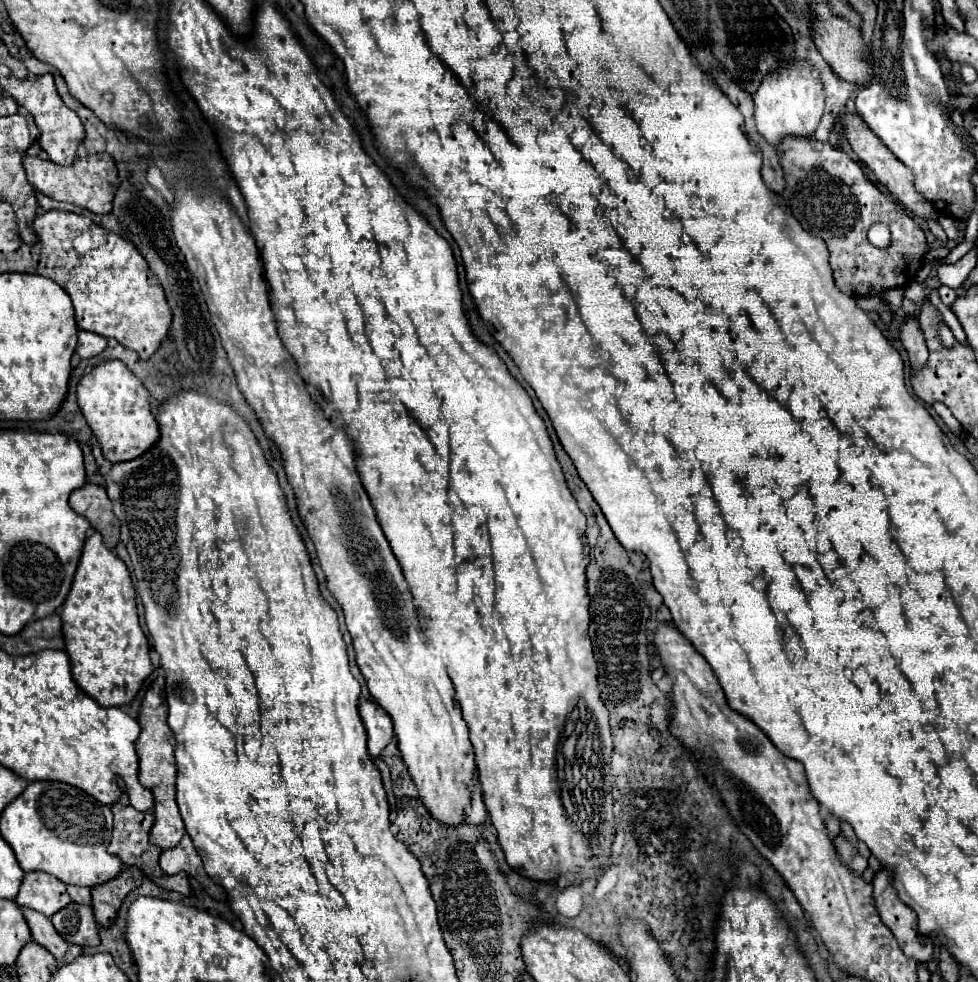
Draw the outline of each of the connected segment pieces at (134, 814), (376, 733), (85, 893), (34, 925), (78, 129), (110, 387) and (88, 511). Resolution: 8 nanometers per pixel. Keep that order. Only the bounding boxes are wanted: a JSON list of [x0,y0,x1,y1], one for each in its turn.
[[108,795,192,895],[360,701,394,757],[68,885,92,905],[22,907,68,959],[4,75,86,167],[78,361,160,461],[70,483,120,549]]

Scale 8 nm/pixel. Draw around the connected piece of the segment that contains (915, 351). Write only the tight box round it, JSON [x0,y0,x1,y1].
[900,317,928,369]

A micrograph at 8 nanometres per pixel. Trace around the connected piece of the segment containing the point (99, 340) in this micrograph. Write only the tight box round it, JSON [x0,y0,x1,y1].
[76,331,106,359]

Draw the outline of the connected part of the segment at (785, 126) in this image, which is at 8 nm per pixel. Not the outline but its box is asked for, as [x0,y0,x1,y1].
[754,61,824,147]

